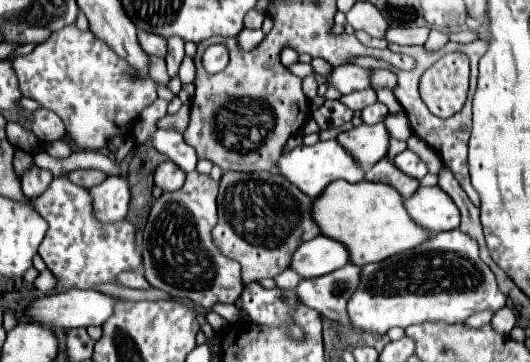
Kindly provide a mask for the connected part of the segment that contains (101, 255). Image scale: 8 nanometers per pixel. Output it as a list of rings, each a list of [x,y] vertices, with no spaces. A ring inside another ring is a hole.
[[[66,173],[54,177],[50,189],[46,189],[38,201],[32,201],[32,205],[48,223],[46,237],[38,253],[48,269],[58,277],[60,291],[70,287],[92,289],[100,283],[114,283],[118,273],[138,271],[142,267],[142,257],[134,247],[134,225],[128,221],[118,221],[114,225],[96,221],[90,193],[84,187],[70,183]]]

